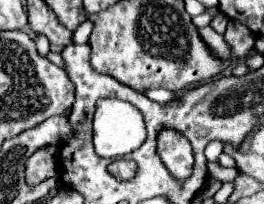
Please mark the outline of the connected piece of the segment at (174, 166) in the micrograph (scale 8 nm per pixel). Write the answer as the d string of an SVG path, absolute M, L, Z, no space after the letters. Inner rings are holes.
M172 129L160 131L156 139L156 151L176 179L186 179L192 173L192 163L194 163L192 149L188 139L180 131Z

